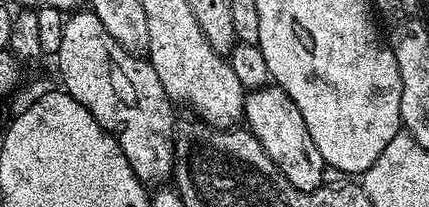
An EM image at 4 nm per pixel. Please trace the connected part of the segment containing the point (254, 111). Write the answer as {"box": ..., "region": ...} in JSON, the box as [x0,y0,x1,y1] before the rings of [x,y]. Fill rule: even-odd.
{"box":[243,85,326,191],"region":[[[270,85],[248,92],[243,119],[248,131],[257,138],[267,157],[271,157],[279,173],[287,177],[292,187],[300,191],[314,191],[322,186],[326,169],[323,153],[319,153],[319,148],[315,146],[315,140],[307,129],[307,121],[303,121],[303,113],[299,113],[299,105],[287,97],[283,88]]]}

